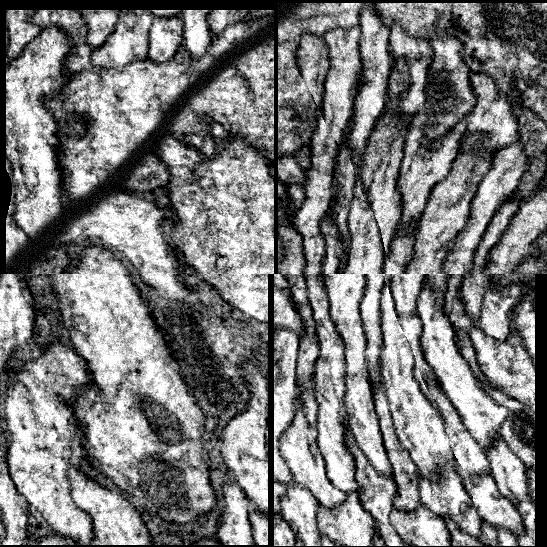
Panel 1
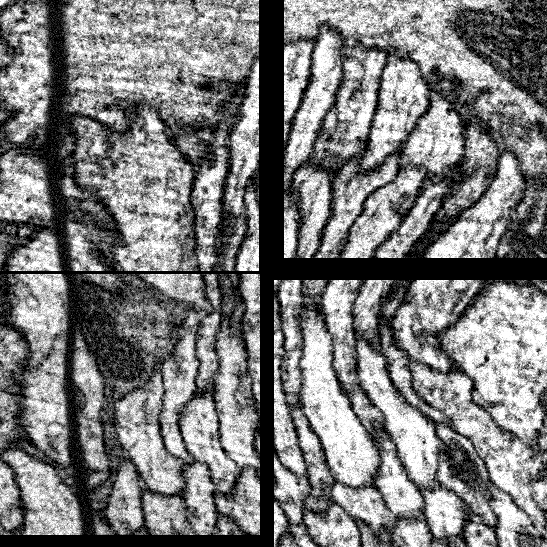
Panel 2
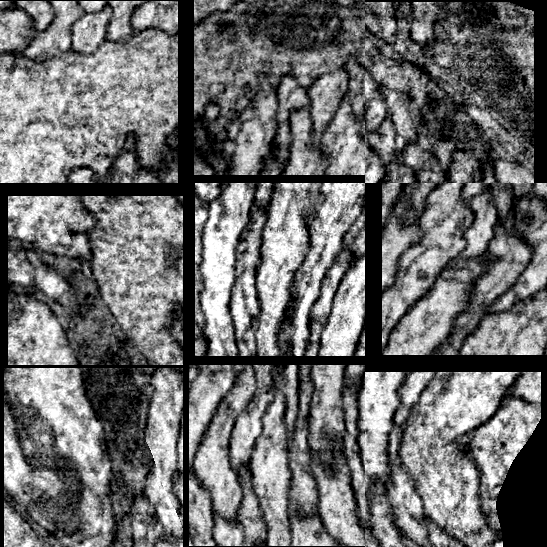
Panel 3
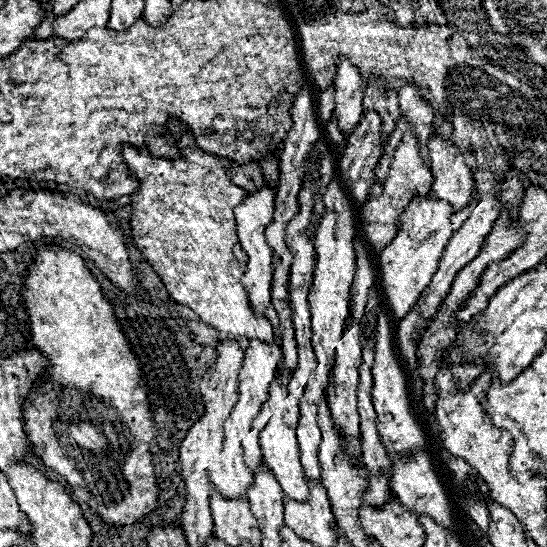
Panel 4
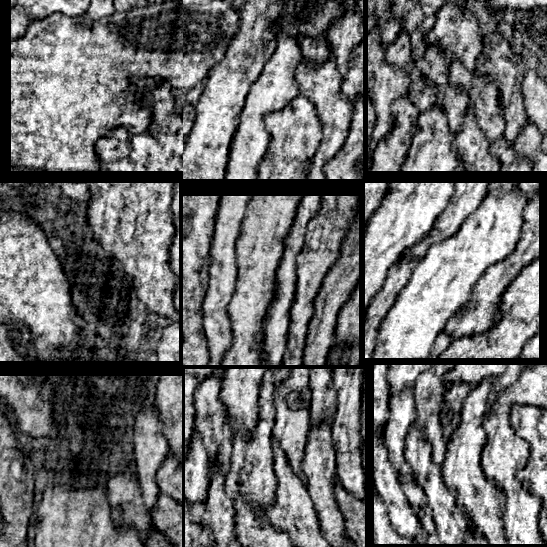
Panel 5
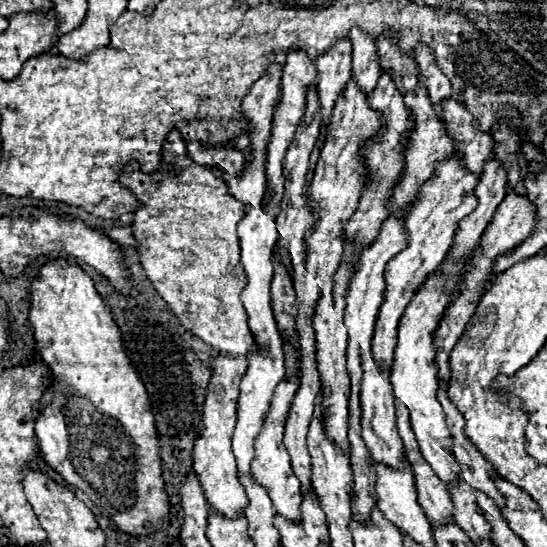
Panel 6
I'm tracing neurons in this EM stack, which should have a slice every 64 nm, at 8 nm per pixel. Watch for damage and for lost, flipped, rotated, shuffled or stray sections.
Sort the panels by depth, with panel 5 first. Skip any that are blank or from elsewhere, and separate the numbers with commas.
5, 3, 6, 4, 1, 2

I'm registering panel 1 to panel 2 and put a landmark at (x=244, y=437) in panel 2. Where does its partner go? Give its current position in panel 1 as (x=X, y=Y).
(x=350, y=470)

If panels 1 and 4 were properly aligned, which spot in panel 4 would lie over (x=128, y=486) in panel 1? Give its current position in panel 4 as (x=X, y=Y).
(x=77, y=495)

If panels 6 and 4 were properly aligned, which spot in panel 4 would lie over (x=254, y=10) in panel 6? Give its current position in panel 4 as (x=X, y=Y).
(x=274, y=16)

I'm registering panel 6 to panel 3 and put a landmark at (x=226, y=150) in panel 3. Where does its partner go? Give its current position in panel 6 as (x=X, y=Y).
(x=240, y=118)

